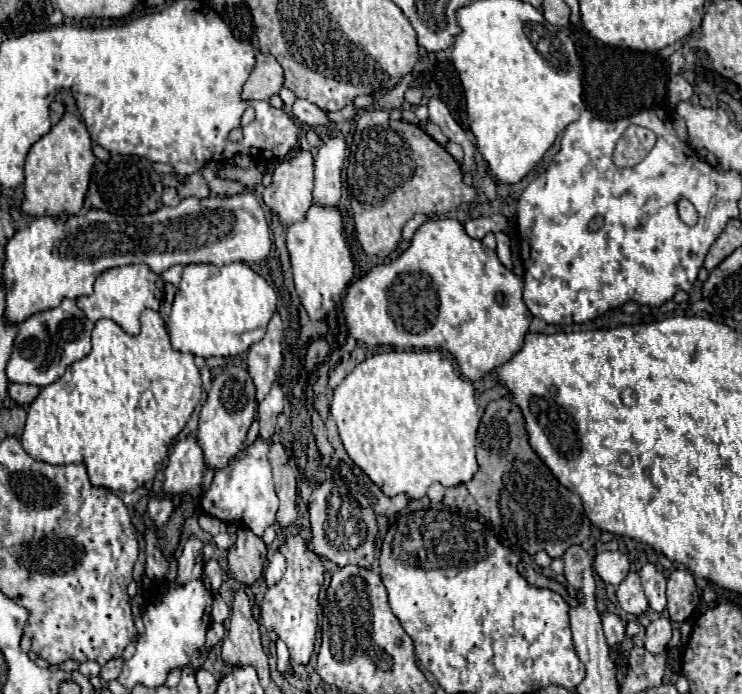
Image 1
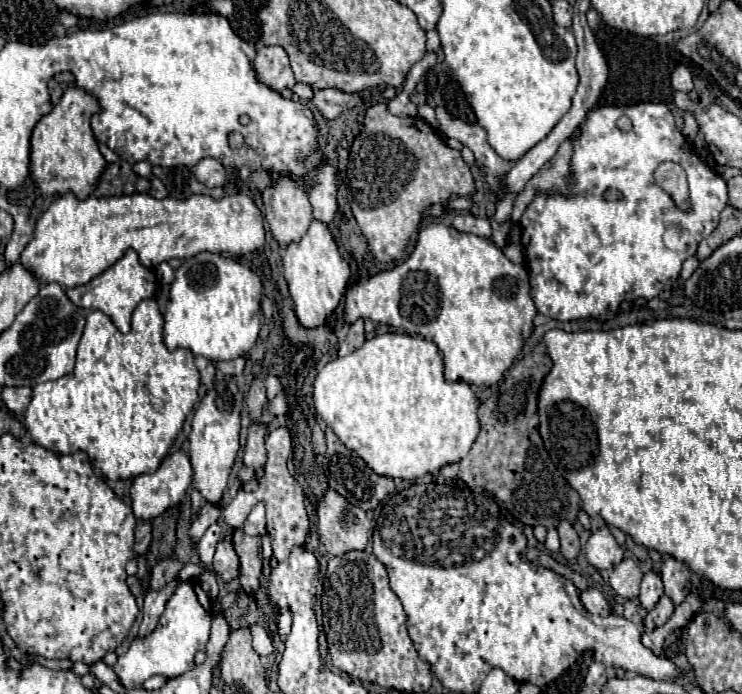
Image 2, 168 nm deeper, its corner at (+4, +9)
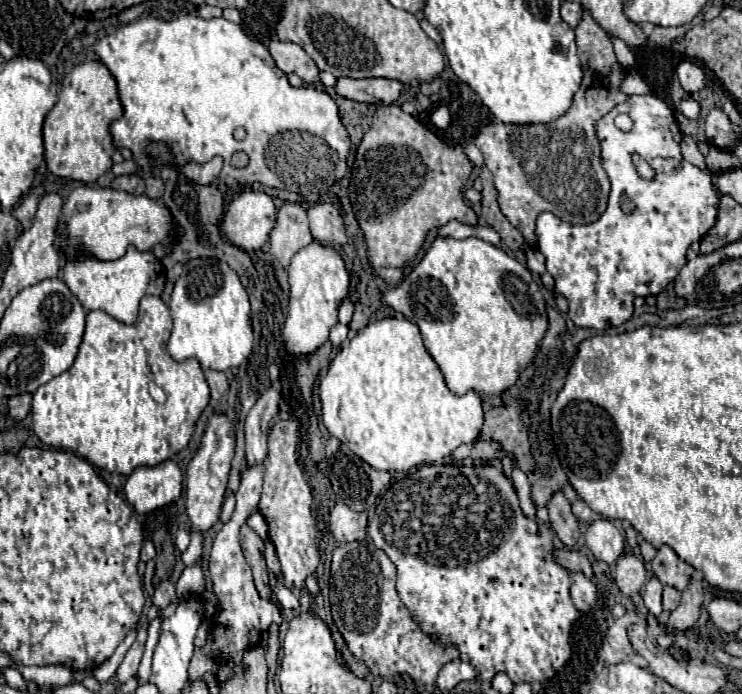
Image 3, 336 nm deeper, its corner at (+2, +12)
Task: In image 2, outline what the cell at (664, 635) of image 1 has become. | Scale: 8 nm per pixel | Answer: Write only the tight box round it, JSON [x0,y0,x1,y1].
[644,595,674,631]

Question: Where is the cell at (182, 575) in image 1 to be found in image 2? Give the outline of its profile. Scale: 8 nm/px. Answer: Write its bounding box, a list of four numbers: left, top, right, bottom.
[140,577,180,635]

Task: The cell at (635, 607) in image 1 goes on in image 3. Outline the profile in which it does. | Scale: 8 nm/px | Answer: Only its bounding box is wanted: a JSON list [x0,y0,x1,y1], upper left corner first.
[614,554,646,596]

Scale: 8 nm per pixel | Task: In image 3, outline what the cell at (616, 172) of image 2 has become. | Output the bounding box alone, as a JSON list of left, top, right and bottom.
[536,96,720,330]

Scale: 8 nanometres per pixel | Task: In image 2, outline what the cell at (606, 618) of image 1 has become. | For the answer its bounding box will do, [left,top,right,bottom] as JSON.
[580,589,610,617]

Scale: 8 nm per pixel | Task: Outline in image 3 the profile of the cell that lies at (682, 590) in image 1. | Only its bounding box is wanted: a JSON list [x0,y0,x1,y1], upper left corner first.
[652,546,694,590]

